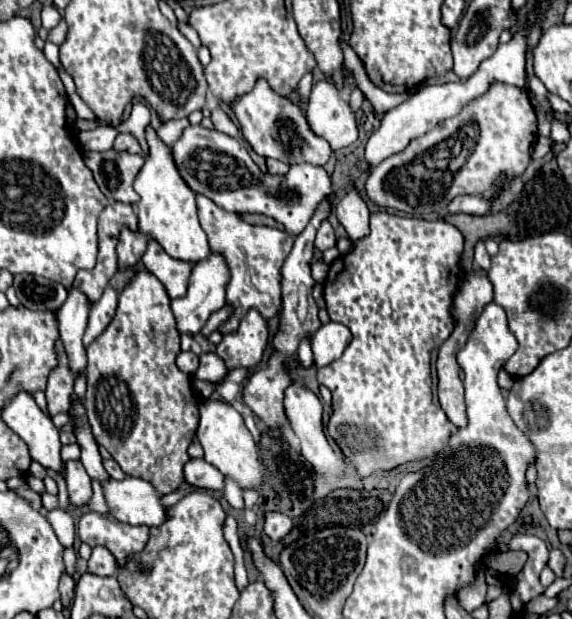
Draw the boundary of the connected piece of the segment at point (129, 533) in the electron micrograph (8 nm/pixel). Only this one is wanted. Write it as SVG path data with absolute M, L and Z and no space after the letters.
M88 512L78 520L78 538L82 538L82 542L86 542L90 548L94 548L96 544L106 546L116 556L118 564L124 564L124 560L128 560L132 552L144 550L144 544L148 542L148 528L136 528L118 522L112 514Z

